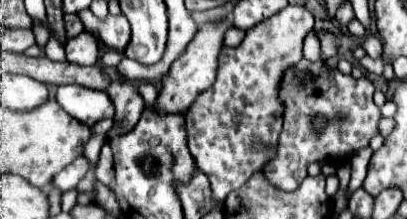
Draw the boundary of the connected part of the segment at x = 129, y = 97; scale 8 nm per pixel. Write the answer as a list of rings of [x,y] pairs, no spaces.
[[[113,79],[113,83],[107,87],[107,95],[115,103],[115,123],[107,135],[115,137],[131,131],[145,109],[145,101],[139,95],[137,87],[123,79]]]

